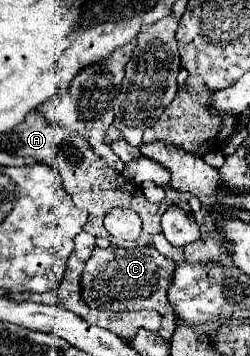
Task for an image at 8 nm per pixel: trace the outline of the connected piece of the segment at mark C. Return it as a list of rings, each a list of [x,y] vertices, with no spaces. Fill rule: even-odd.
[[[136,246],[136,248],[96,248],[86,262],[82,274],[82,298],[92,308],[106,310],[144,310],[152,308],[162,316],[160,336],[170,340],[172,330],[176,326],[174,310],[166,298],[166,290],[172,282],[176,264],[162,256],[154,246]]]

